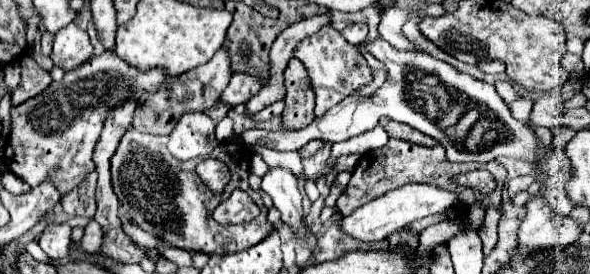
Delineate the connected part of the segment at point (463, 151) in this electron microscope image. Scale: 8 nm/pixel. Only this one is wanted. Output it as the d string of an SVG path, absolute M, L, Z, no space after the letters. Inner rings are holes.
M374 40L368 50L388 68L388 78L374 96L348 96L332 106L322 118L314 118L314 122L304 130L268 132L252 128L240 134L242 140L246 144L262 144L272 150L300 150L314 138L342 142L346 138L358 136L366 130L372 130L378 120L386 116L436 138L444 146L450 162L490 162L506 156L526 160L534 164L534 168L542 170L546 174L548 188L558 188L568 182L572 166L568 166L564 148L542 146L538 134L526 122L512 116L508 104L500 98L490 82L462 74L450 64L428 54L400 52L386 40Z

